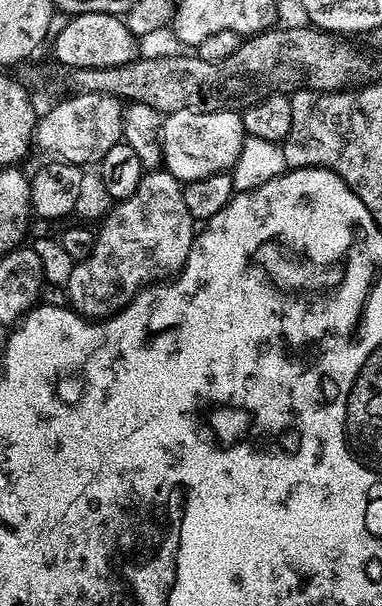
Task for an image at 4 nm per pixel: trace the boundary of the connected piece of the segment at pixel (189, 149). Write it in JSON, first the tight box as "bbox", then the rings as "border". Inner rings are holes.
{"bbox":[160,109,246,183],"border":[[[232,109],[210,113],[172,110],[160,126],[164,168],[182,183],[232,170],[233,164],[239,159],[241,144],[246,136],[245,128],[241,125],[240,112]]]}

